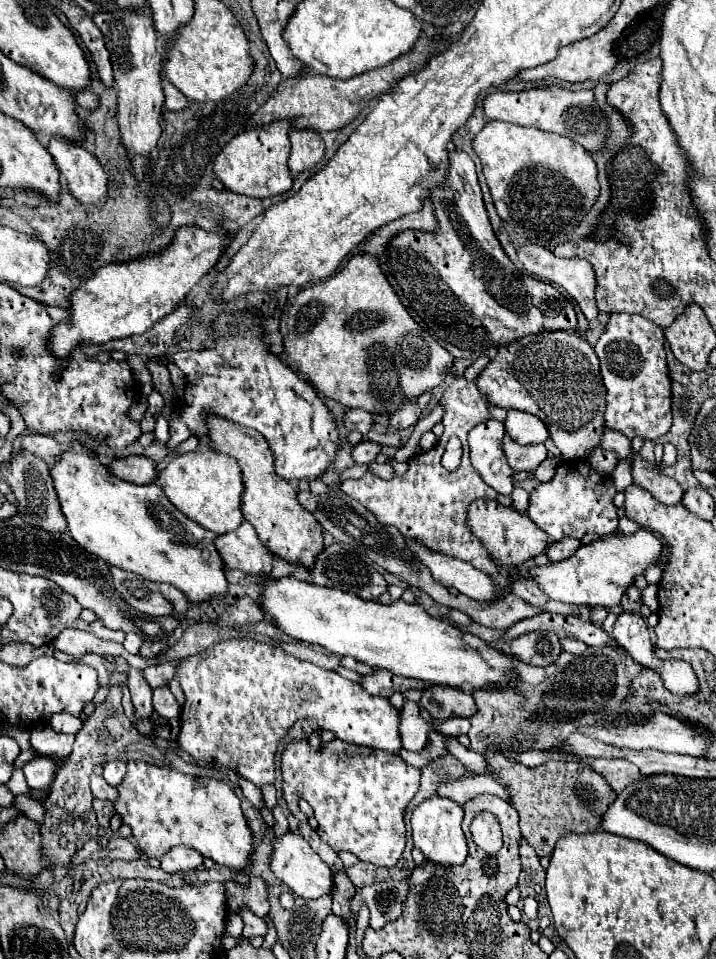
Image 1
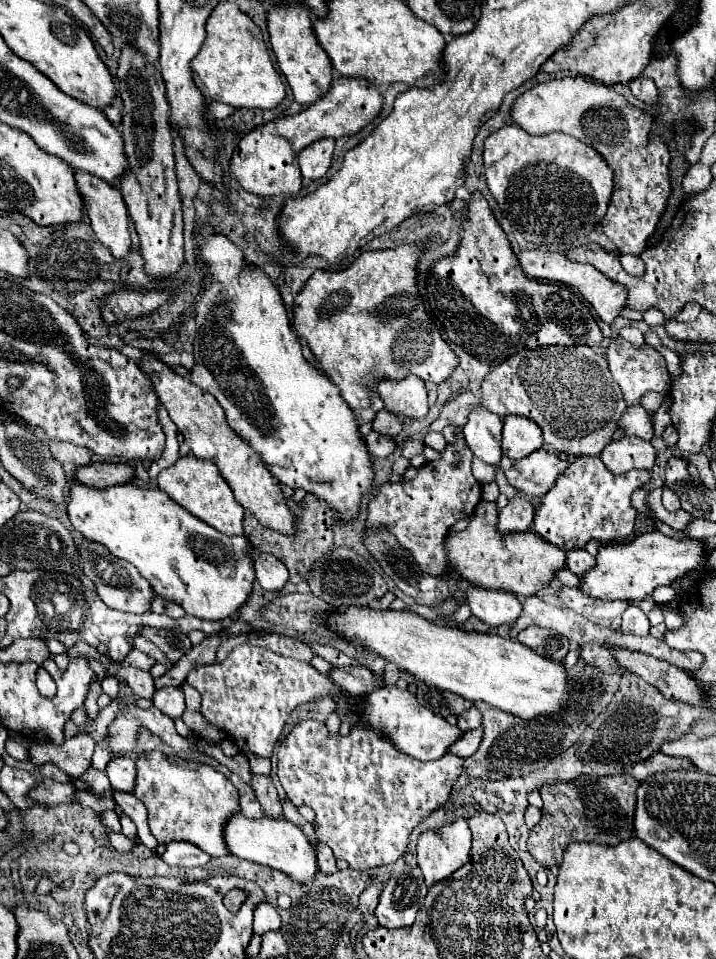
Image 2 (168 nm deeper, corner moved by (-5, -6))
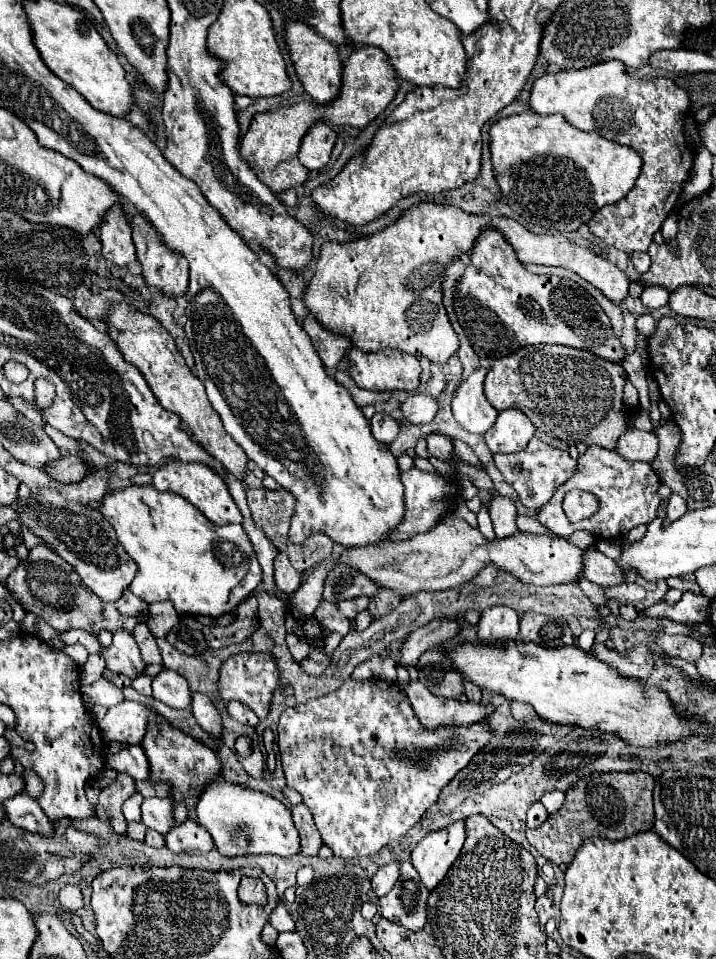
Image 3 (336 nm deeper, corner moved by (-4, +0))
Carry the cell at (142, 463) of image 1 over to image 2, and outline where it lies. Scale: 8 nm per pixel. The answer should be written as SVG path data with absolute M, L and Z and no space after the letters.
M95 463L85 465L75 473L75 479L89 487L105 489L111 485L123 485L135 479L135 467L127 463Z

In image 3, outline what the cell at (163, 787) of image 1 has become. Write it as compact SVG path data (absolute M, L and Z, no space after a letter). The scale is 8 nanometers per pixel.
M150 709L150 715L148 715L148 725L146 725L146 735L144 735L142 747L150 761L150 771L152 771L150 777L154 781L170 781L174 785L174 789L172 789L174 805L180 801L186 801L188 817L192 819L192 809L196 807L198 793L202 793L202 789L204 789L204 785L208 785L208 781L214 781L222 773L222 763L220 763L218 755L208 745L204 745L204 743L192 739L190 735L186 735L184 731L172 727L154 709Z

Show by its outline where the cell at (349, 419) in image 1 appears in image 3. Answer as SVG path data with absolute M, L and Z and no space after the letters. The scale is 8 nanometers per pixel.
M414 393L402 403L402 413L410 423L430 423L436 417L436 411L436 399L424 393Z

